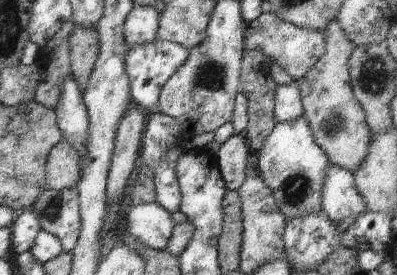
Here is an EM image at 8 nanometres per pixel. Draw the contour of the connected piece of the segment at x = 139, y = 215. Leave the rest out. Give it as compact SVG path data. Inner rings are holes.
M158 203L133 206L127 214L125 230L145 247L163 251L173 231L171 214Z

